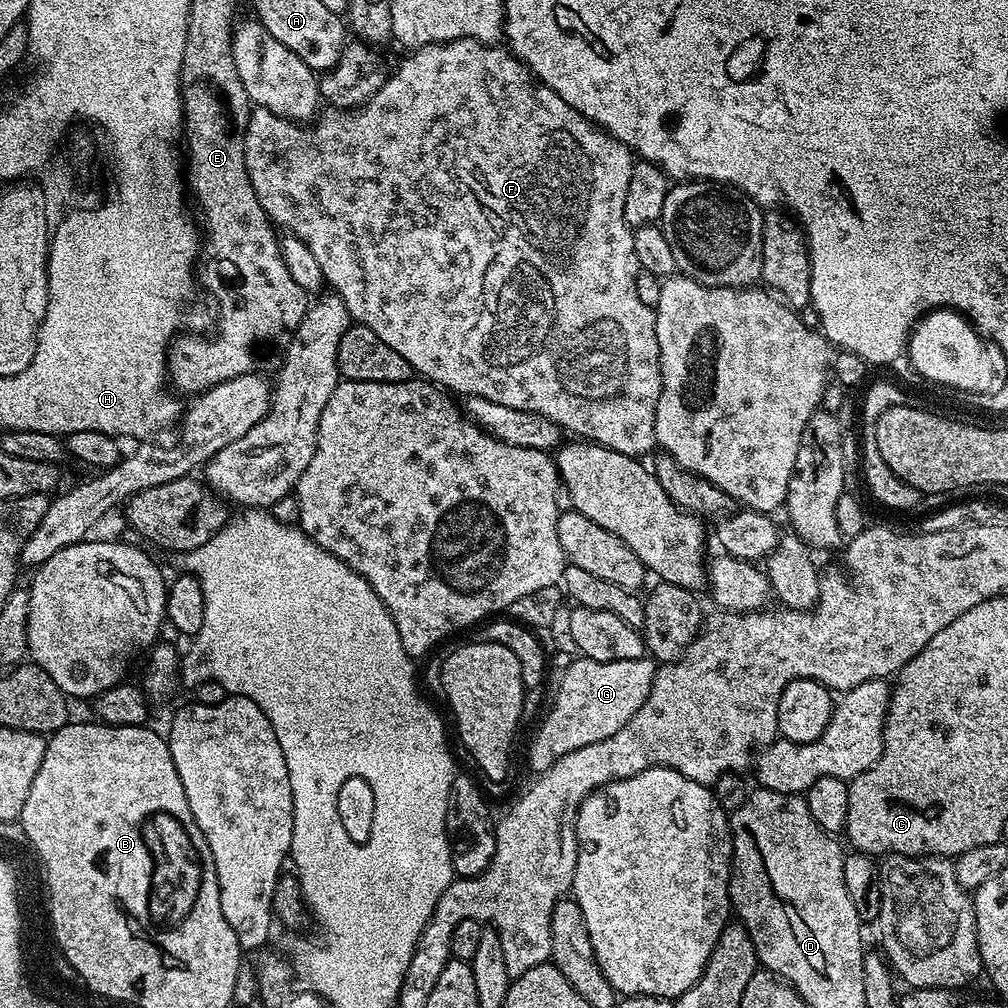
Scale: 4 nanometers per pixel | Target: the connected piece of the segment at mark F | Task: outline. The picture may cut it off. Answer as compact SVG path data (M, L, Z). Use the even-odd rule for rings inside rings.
M464 39L422 46L409 51L406 56L408 57L397 66L396 73L394 70L381 89L364 104L347 111L328 110L324 117L321 115L311 126L305 126L303 123L294 120L287 120L278 114L270 114L270 110L265 108L253 107L249 111L248 125L244 135L246 170L250 174L250 182L254 186L254 194L258 198L262 210L277 229L297 236L310 248L318 266L322 266L322 274L327 287L340 296L351 319L357 324L374 330L374 334L378 338L382 338L382 342L386 342L386 346L398 350L398 354L402 354L402 358L406 358L406 362L410 362L413 373L419 374L423 379L447 390L449 393L461 392L461 397L464 398L481 396L490 402L498 402L498 406L514 406L514 410L526 410L534 414L542 414L542 418L550 418L550 422L554 422L565 433L573 432L576 435L573 437L579 438L581 441L601 444L604 448L618 450L618 454L637 458L644 458L644 455L647 457L656 444L654 418L662 390L662 370L660 369L660 355L658 354L656 313L653 308L646 306L646 302L642 302L642 298L638 298L636 276L642 269L634 254L633 229L628 227L624 217L626 186L630 186L634 153L622 142L618 142L618 138L614 138L609 132L605 132L596 124L591 124L586 117L578 114L578 110L574 110L574 106L562 102L562 98L553 88L546 88L539 83L537 77L528 71L528 65L516 59L507 47L480 44L476 40Z

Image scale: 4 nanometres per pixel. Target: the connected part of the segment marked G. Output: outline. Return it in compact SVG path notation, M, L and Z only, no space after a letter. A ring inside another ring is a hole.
M647 655L626 662L594 662L576 658L556 688L552 709L543 713L540 729L528 744L528 764L533 773L544 772L558 762L558 758L574 750L582 750L582 746L590 746L610 738L610 734L618 734L618 730L622 730L622 726L642 710L642 702L648 700L657 667L656 660Z

